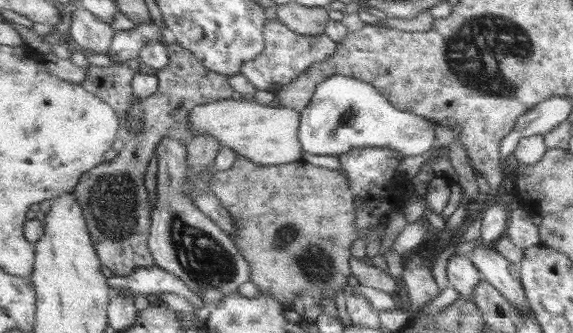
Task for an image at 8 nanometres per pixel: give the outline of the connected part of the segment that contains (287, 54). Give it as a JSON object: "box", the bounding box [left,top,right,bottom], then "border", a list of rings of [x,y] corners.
{"box":[241,18,337,94],"border":[[[278,18],[268,21],[264,28],[266,47],[257,59],[249,61],[241,69],[241,74],[251,82],[257,90],[270,91],[273,94],[281,91],[281,86],[288,83],[296,86],[301,75],[305,75],[311,64],[325,62],[335,54],[337,42],[326,34],[319,36],[303,36],[288,29]]]}

